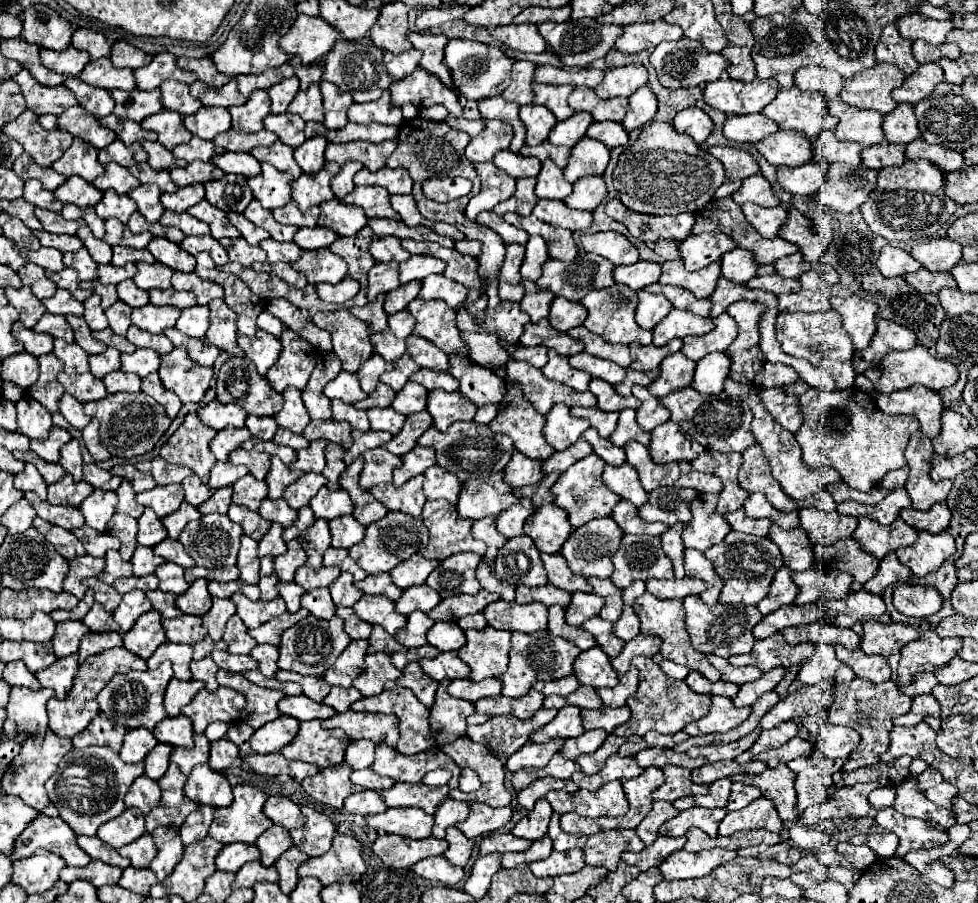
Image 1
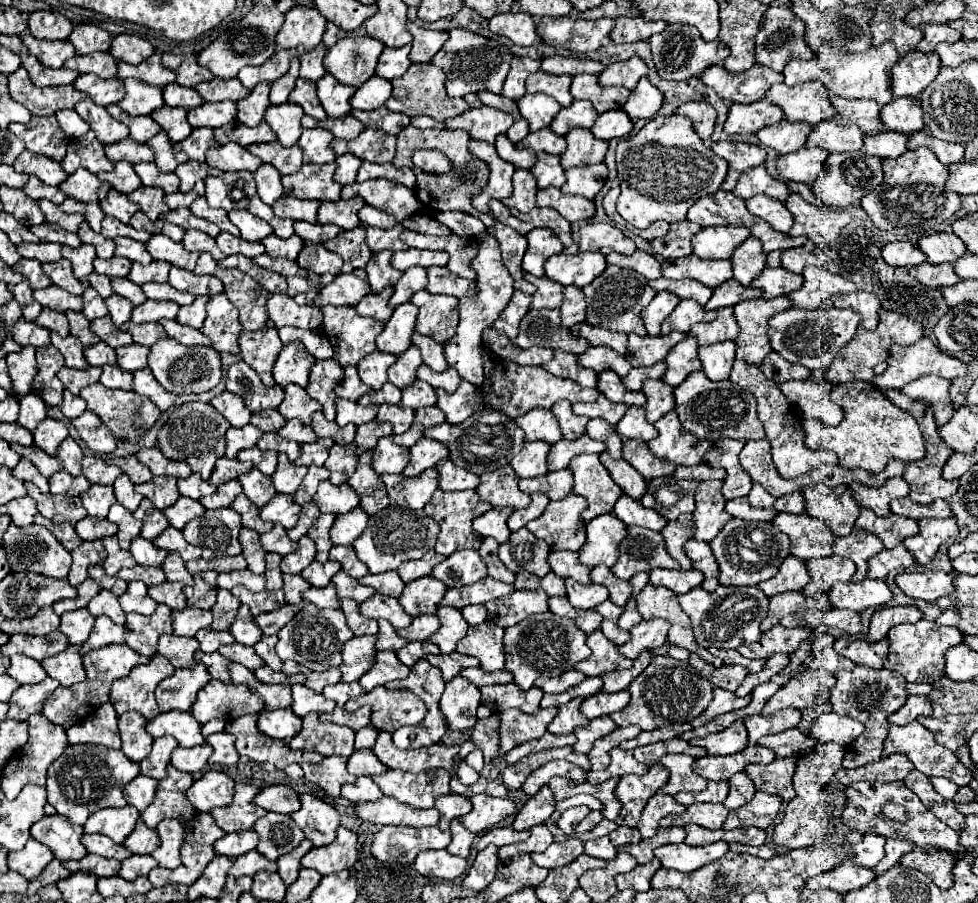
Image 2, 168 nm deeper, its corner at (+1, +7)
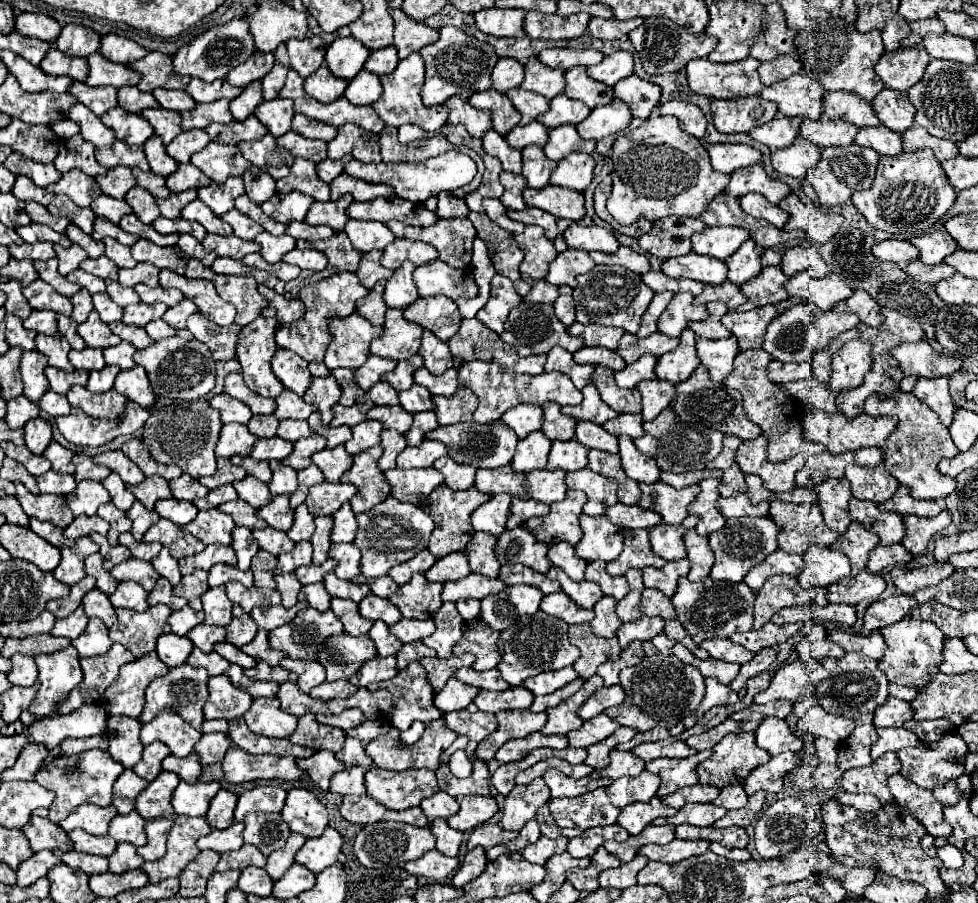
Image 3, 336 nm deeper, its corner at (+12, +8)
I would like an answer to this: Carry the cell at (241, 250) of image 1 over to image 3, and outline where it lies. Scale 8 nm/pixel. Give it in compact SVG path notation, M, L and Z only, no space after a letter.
M208 234L202 242L202 246L208 252L216 252L218 256L226 256L226 258L234 258L234 260L242 260L246 254L252 252L260 252L260 246L256 242L246 242L238 236L214 236Z

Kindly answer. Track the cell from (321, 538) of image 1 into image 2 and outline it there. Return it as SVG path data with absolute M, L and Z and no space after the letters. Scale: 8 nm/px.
M331 513L321 515L321 517L315 521L315 525L309 529L309 533L307 533L307 535L315 541L315 545L317 545L317 555L315 555L315 559L321 561L321 563L325 563L325 561L329 559L329 549L331 549L329 529L331 529L331 525L333 525L333 519L335 519L335 515L331 515Z

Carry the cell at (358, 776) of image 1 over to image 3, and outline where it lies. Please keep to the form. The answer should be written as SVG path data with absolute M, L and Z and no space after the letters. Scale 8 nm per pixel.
M346 736L344 748L336 754L338 760L342 760L346 766L364 766L370 768L374 762L370 756L366 756L364 752L364 744L352 736Z

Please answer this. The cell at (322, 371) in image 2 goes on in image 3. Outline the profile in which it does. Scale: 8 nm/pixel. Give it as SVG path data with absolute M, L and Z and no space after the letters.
M326 376L326 378L312 378L312 384L306 390L304 400L318 406L318 412L322 414L322 424L330 424L332 406L340 400L340 396L342 392L338 382L332 376Z

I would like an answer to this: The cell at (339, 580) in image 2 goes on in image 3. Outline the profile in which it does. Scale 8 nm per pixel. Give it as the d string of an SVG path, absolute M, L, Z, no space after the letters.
M328 572L324 576L324 586L328 590L330 596L338 596L338 598L346 598L346 600L352 600L352 602L360 602L364 596L370 594L370 588L368 584L354 584L354 582L348 582L348 580L340 580L334 572Z

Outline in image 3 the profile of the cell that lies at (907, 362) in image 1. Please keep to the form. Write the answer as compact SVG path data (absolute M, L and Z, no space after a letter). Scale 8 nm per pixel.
M926 340L918 344L900 344L894 352L906 376L916 374L920 378L950 376L962 368L962 360L946 354L938 354Z

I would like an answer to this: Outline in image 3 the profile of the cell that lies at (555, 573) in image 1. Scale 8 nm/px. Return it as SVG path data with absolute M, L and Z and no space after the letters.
M558 542L558 544L550 546L548 558L550 558L552 566L562 568L572 580L584 580L584 568L586 568L586 562L580 560L580 558L576 556L574 546L564 544L564 542Z

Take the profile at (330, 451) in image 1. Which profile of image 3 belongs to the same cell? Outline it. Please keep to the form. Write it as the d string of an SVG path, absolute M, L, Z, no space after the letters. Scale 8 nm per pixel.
M344 446L324 448L312 456L312 462L320 466L328 482L340 482L340 476L352 466L352 456L344 450Z

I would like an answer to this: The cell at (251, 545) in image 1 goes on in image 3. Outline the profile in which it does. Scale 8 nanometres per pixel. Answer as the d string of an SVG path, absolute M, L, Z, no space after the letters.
M236 526L234 532L232 532L232 548L238 556L238 568L240 570L248 570L250 568L250 560L252 556L260 550L260 546L256 544L254 536L252 536L252 530L244 528L244 526Z

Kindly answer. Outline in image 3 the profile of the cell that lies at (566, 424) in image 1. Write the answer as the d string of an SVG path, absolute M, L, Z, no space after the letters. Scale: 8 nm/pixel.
M544 404L544 418L542 418L542 432L550 438L550 440L572 440L574 438L574 428L576 428L576 420L572 420L572 416L566 416L560 412L558 404Z

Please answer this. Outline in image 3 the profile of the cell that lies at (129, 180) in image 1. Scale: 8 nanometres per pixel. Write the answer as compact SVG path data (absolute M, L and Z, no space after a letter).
M116 166L116 168L108 170L106 176L98 176L96 182L100 184L102 192L112 198L124 198L126 192L136 186L136 180L128 166Z

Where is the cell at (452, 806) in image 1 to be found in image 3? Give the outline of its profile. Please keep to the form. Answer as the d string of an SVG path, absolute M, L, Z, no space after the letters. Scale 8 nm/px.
M440 790L434 796L430 796L428 800L422 800L420 808L424 810L426 818L430 822L434 822L436 818L444 818L446 820L446 818L454 816L458 812L458 802L450 794L446 794L446 792Z

